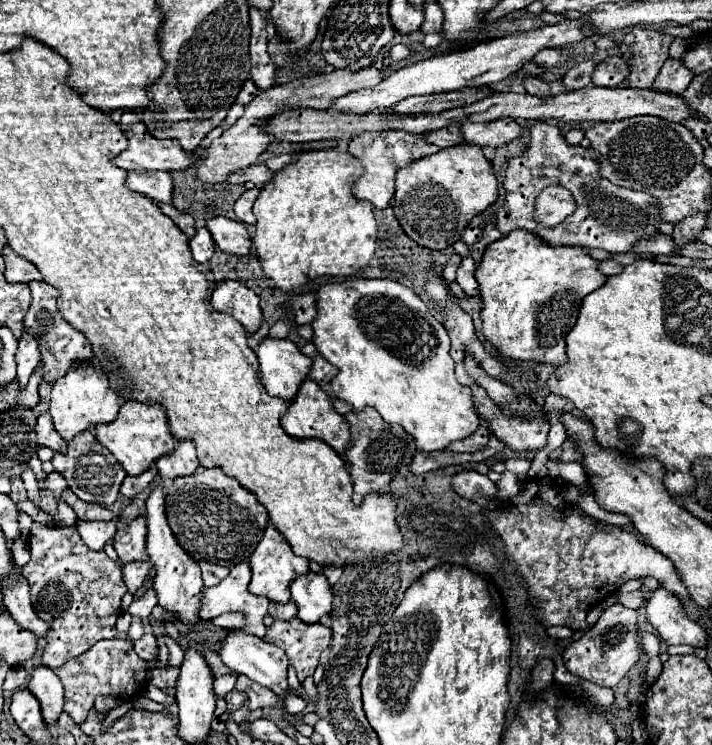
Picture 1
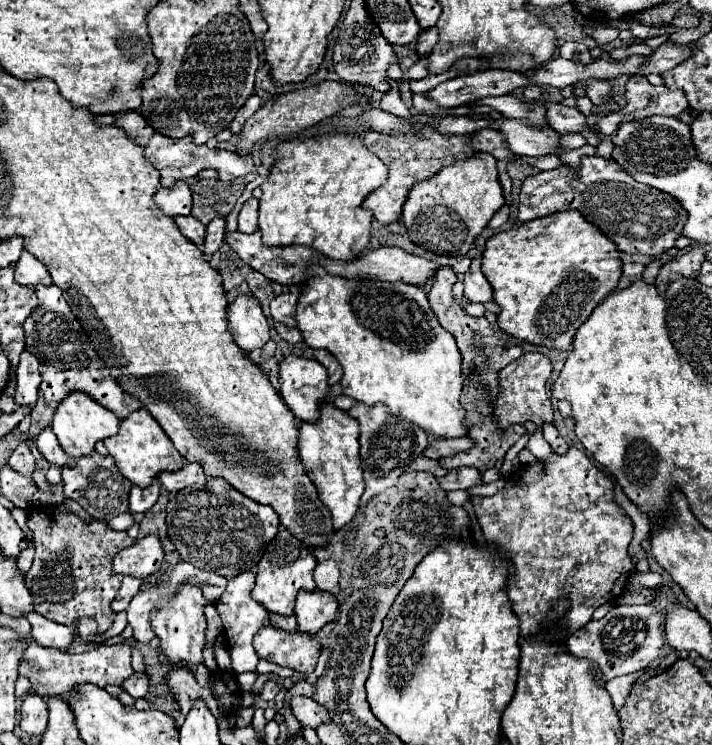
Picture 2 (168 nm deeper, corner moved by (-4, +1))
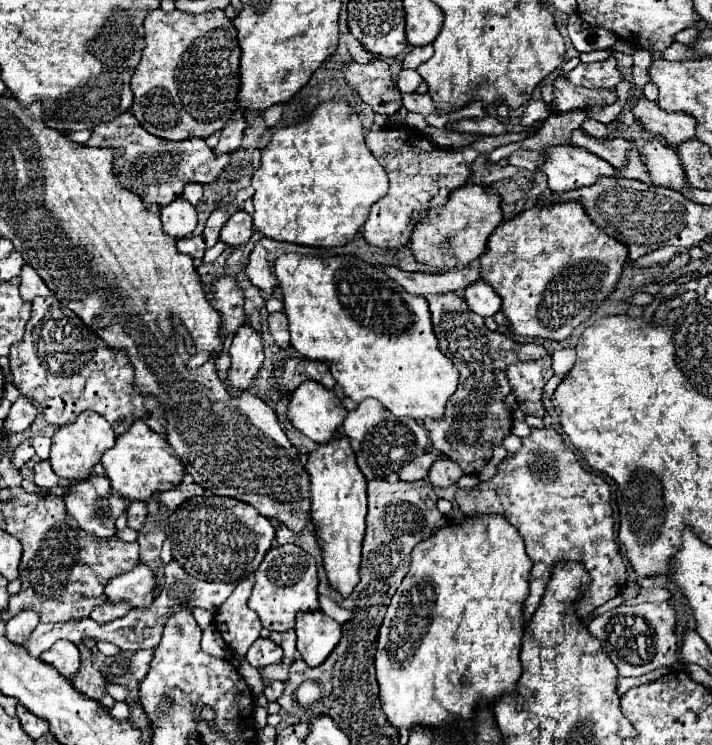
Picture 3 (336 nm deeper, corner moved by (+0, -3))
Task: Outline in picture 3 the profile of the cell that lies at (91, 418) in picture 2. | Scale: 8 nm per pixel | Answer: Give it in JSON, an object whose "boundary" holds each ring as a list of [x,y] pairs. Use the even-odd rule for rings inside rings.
{"boundary":[[[84,411],[76,417],[74,423],[66,423],[66,425],[58,427],[58,431],[54,433],[50,463],[60,477],[66,477],[70,481],[78,481],[78,479],[90,475],[92,467],[100,461],[102,453],[110,445],[114,445],[114,441],[116,441],[116,435],[114,435],[110,423],[94,411]]]}

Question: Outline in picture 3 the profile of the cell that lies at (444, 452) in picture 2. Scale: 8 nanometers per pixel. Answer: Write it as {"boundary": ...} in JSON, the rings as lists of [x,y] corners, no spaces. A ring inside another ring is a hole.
{"boundary":[[[424,453],[420,457],[416,457],[412,463],[408,463],[406,467],[400,469],[400,479],[402,481],[418,481],[418,479],[424,479],[426,473],[430,471],[432,463],[434,463],[436,455],[434,453]]]}

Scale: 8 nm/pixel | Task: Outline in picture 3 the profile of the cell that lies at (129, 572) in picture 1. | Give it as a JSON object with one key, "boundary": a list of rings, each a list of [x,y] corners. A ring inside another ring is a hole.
{"boundary":[[[106,601],[102,605],[98,605],[94,611],[92,611],[92,619],[98,621],[98,623],[106,623],[106,621],[112,621],[112,619],[118,619],[122,615],[126,615],[130,611],[130,603],[128,601]]]}

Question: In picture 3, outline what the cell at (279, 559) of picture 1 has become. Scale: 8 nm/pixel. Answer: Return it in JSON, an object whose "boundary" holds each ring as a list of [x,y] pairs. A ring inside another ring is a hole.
{"boundary":[[[278,545],[272,547],[260,567],[254,573],[256,583],[248,599],[248,607],[254,609],[268,631],[288,631],[294,627],[294,617],[298,611],[318,609],[318,577],[316,561],[298,545]]]}

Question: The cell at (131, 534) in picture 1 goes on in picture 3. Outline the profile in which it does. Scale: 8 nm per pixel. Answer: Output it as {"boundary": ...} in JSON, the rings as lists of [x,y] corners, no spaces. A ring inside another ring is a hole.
{"boundary":[[[140,561],[130,571],[108,579],[104,593],[108,599],[126,599],[132,607],[148,607],[154,599],[154,585],[154,571]]]}

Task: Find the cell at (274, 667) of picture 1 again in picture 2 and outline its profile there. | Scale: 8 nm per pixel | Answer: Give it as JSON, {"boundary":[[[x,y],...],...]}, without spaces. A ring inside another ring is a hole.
{"boundary":[[[294,697],[290,701],[290,707],[302,727],[318,729],[322,723],[330,723],[330,715],[326,713],[326,707],[312,701],[310,697]]]}

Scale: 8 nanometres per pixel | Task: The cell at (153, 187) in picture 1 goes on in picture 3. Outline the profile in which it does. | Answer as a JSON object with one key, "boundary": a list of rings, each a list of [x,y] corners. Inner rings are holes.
{"boundary":[[[178,197],[170,205],[162,207],[162,223],[164,223],[164,231],[170,237],[174,239],[186,237],[196,229],[198,223],[196,209],[184,197]]]}

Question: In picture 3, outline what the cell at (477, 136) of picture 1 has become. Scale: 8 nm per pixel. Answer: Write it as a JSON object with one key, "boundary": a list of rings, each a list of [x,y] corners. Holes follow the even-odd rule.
{"boundary":[[[550,145],[542,153],[546,159],[540,163],[538,171],[542,171],[548,177],[548,187],[556,193],[592,185],[592,183],[596,183],[598,175],[614,175],[614,167],[610,163],[606,163],[602,157],[598,157],[586,149],[578,149],[574,145]]]}

